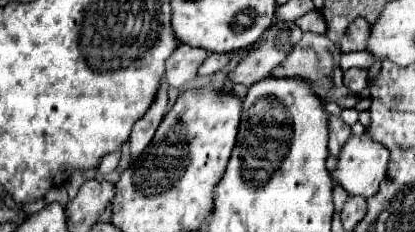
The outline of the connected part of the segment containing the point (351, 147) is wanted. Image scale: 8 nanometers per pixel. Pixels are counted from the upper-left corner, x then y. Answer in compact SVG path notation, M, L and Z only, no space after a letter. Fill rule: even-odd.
M367 135L351 137L339 155L337 169L331 173L349 195L371 197L377 193L381 179L385 179L389 163L389 149L371 141Z

